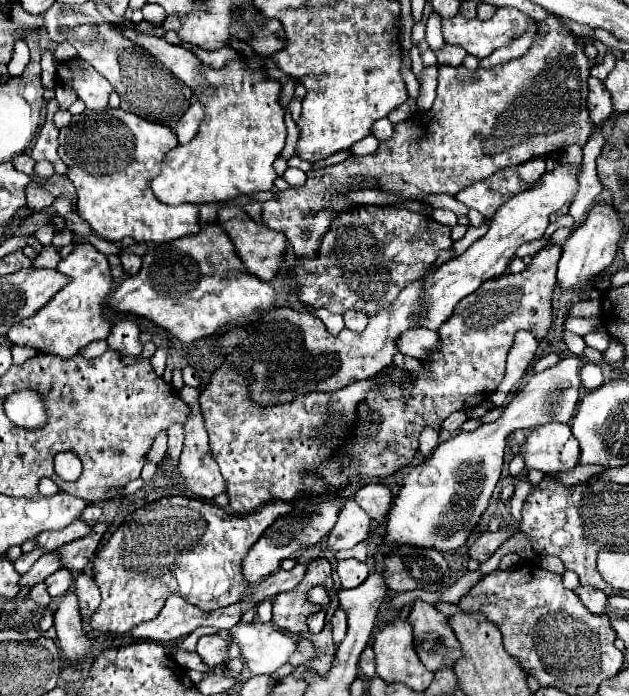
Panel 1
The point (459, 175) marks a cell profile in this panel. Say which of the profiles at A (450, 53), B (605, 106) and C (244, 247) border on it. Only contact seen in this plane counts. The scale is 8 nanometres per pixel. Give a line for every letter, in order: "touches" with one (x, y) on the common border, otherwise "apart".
A: touches (450, 64)
B: touches (586, 103)
C: touches (278, 231)

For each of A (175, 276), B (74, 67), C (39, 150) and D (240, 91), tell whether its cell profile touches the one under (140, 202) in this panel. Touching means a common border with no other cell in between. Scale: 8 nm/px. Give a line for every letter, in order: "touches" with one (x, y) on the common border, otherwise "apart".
A: touches (179, 237)
B: touches (97, 109)
C: touches (59, 155)
D: touches (157, 175)

